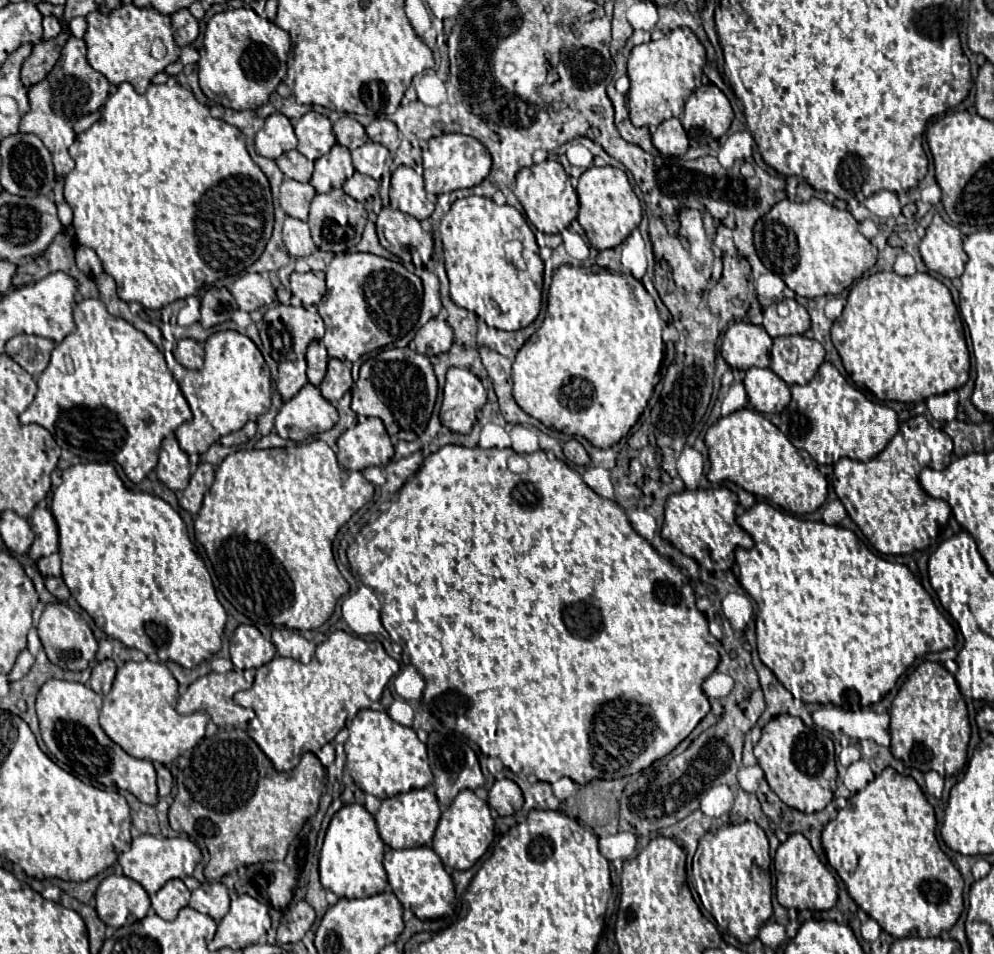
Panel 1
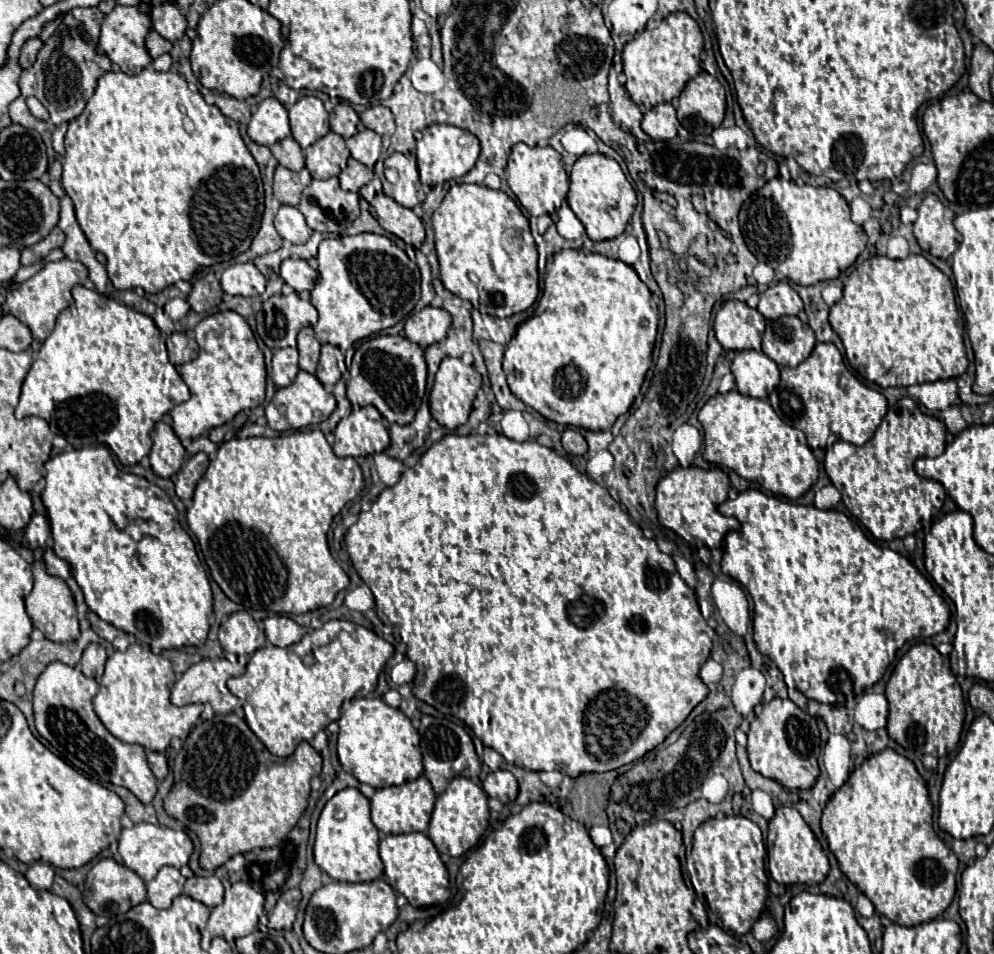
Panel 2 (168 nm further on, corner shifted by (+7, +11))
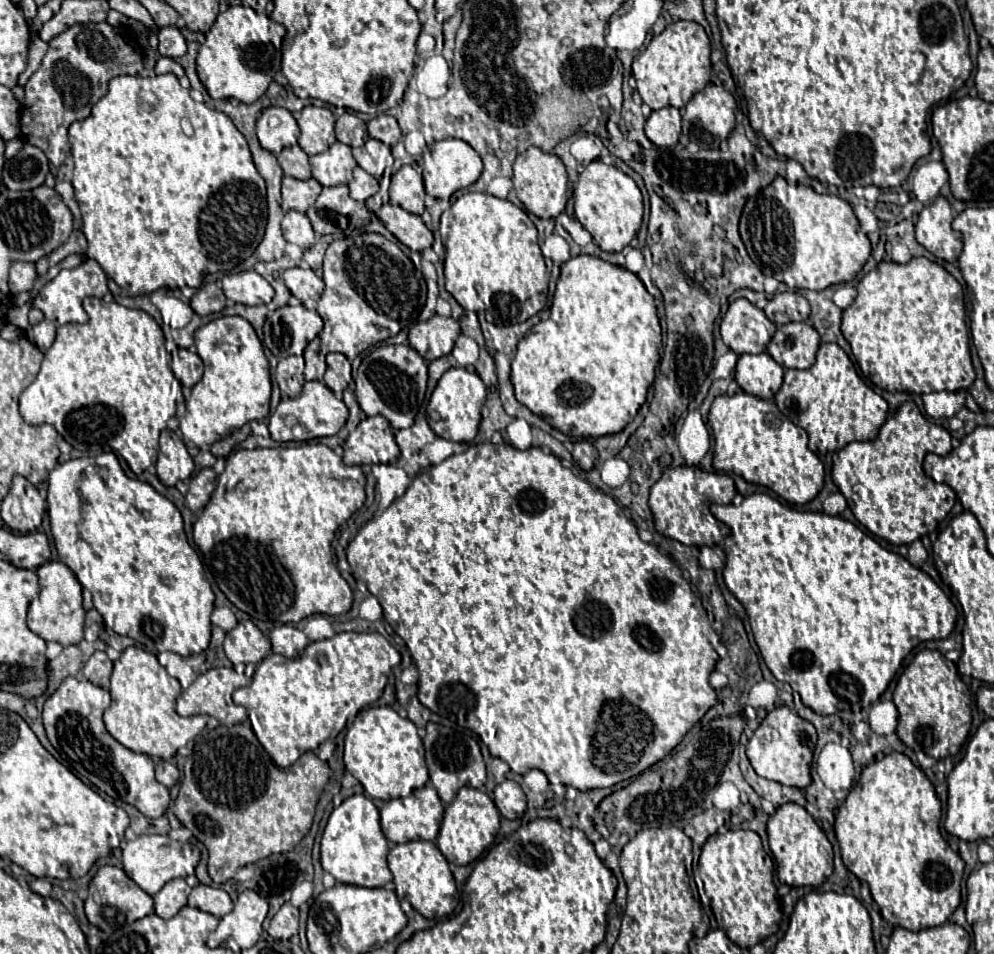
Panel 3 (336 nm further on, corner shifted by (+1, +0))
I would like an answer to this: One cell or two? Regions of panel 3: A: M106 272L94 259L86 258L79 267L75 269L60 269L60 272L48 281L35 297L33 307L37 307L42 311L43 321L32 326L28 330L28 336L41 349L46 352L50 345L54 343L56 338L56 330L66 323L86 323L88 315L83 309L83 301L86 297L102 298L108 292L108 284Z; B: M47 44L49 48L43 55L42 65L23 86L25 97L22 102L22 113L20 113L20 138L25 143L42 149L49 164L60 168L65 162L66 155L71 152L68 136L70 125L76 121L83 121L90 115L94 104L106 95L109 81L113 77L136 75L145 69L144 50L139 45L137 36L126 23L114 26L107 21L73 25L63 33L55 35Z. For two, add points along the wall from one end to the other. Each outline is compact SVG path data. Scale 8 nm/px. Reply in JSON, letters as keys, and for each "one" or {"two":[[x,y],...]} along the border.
{"A":"one","B":"one"}

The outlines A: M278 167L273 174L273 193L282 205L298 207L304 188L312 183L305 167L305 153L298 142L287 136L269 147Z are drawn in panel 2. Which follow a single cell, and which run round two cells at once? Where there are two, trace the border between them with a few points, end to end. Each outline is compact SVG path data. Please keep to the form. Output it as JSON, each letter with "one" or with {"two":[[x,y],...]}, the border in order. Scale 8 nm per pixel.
{"A":{"two":[[278,165],[283,165],[296,171],[304,167]]}}

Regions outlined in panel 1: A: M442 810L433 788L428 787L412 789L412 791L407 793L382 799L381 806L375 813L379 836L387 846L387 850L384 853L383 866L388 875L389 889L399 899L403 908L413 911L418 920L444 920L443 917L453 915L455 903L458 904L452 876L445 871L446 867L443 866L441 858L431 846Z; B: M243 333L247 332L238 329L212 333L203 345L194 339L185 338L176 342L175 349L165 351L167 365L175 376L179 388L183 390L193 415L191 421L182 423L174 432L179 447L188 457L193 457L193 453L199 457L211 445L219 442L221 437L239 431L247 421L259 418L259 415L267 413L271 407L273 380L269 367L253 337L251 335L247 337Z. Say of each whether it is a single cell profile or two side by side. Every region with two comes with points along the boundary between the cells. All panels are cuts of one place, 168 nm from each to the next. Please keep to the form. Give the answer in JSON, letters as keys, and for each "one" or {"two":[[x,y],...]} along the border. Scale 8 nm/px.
{"A":{"two":[[430,845],[422,844],[406,848],[387,848]]},"B":{"two":[[203,345],[203,363],[199,368],[195,369],[182,366],[173,357],[171,351]]}}

